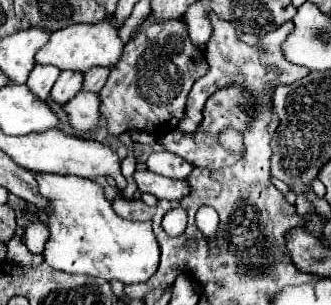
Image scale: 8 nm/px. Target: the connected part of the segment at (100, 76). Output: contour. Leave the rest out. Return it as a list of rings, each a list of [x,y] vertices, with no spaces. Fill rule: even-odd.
[[[93,68],[93,70],[87,70],[83,74],[83,90],[89,90],[89,92],[99,92],[105,82],[107,82],[107,76],[109,76],[109,70],[111,68]]]

